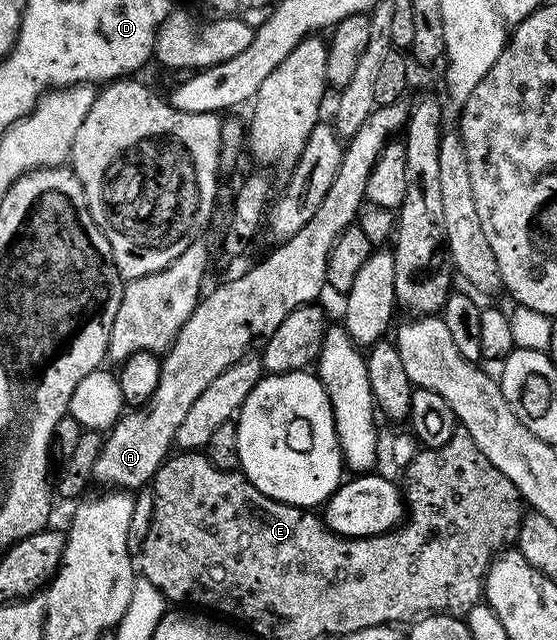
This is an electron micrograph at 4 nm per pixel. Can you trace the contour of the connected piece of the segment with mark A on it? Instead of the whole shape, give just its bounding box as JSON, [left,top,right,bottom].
[93,100,408,492]

